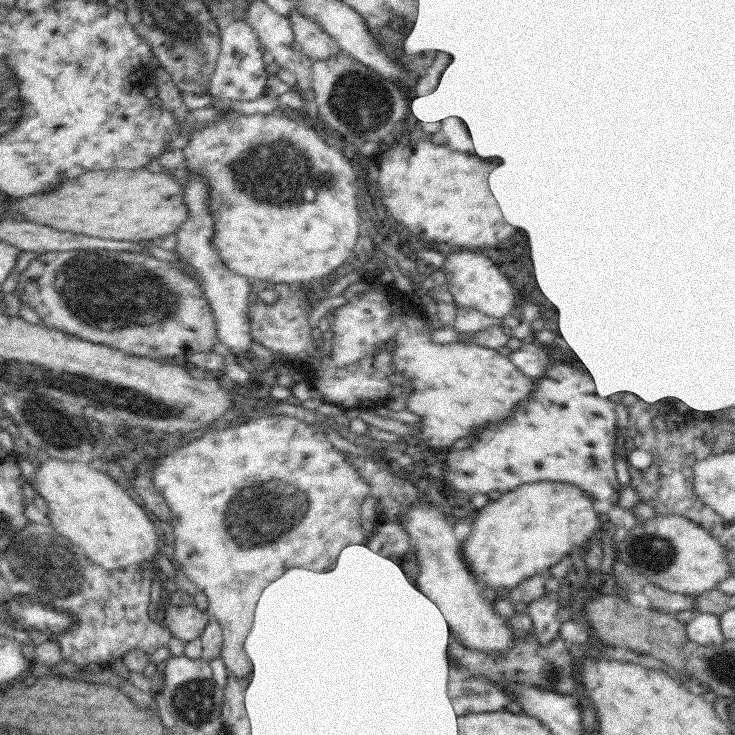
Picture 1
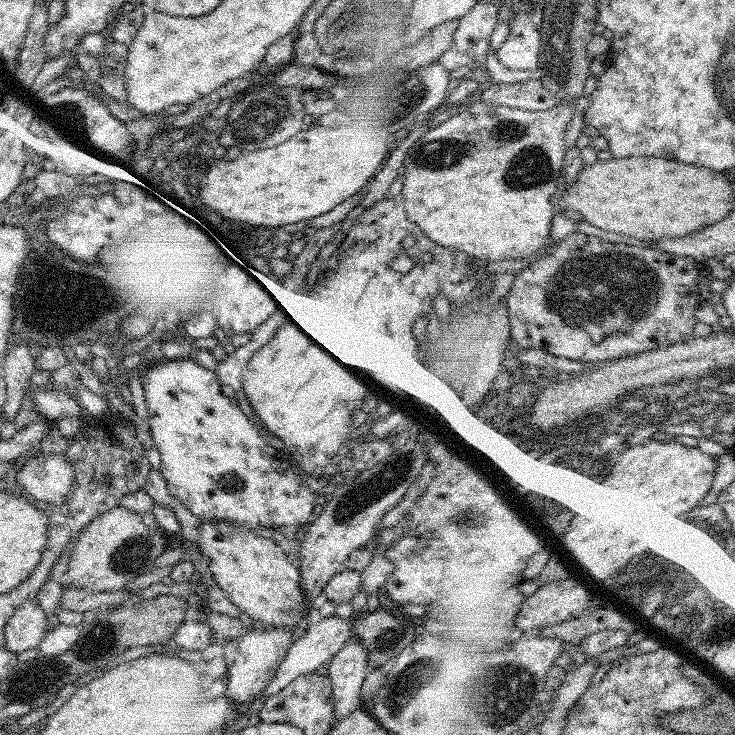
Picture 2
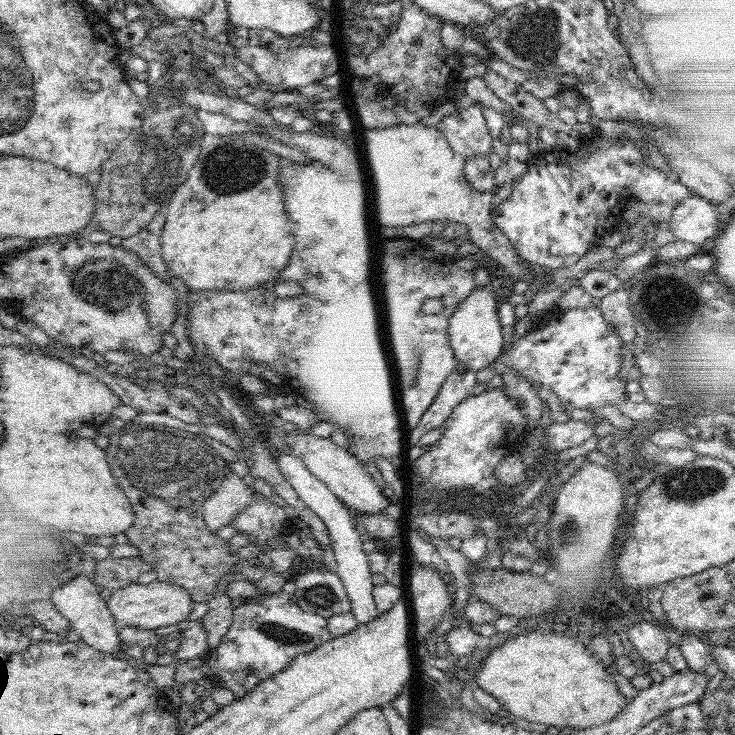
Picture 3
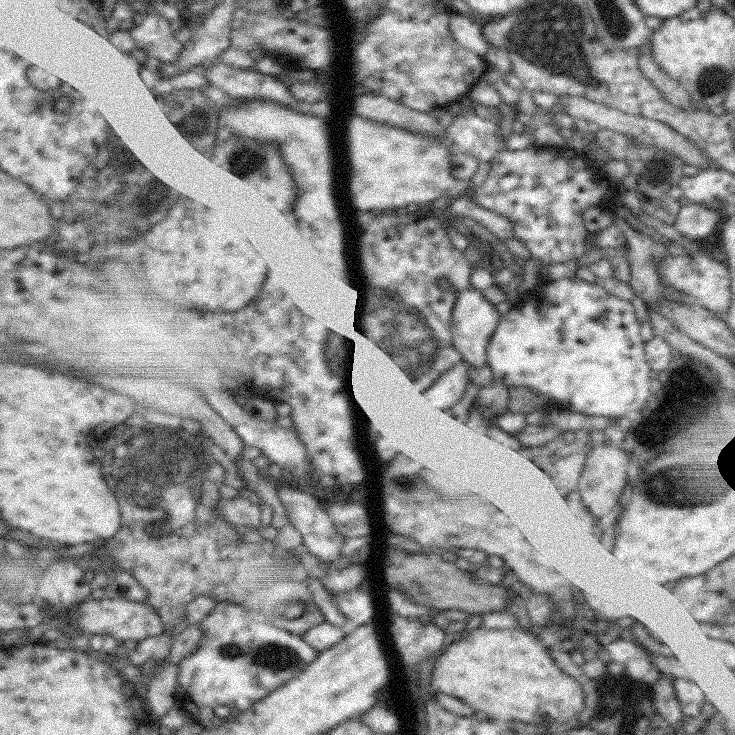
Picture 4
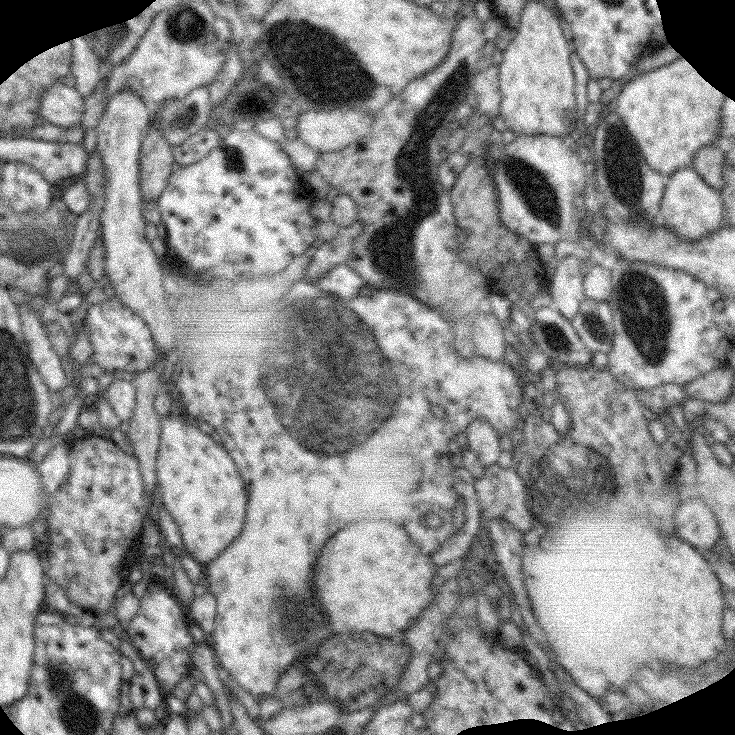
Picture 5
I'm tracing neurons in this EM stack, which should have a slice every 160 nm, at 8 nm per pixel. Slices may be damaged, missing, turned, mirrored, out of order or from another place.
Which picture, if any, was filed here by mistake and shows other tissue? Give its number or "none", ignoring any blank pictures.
none

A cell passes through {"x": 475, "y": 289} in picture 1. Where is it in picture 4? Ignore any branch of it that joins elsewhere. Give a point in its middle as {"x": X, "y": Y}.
{"x": 475, "y": 319}

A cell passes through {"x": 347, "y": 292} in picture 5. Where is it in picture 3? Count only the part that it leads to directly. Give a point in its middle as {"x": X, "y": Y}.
{"x": 456, "y": 388}

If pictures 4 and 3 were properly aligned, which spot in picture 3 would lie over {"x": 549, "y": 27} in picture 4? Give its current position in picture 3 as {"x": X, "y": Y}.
{"x": 533, "y": 26}

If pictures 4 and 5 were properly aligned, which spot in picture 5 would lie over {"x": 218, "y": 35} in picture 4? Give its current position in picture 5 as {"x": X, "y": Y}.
{"x": 203, "y": 702}

